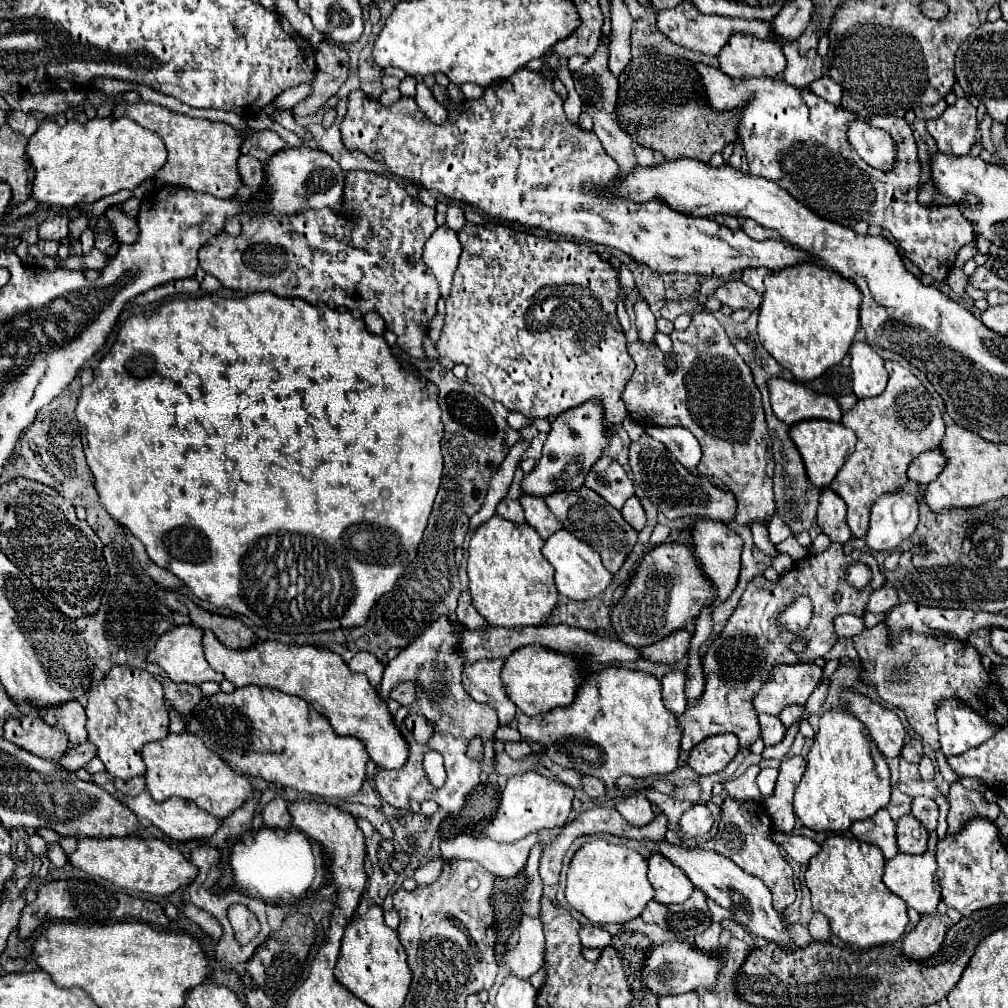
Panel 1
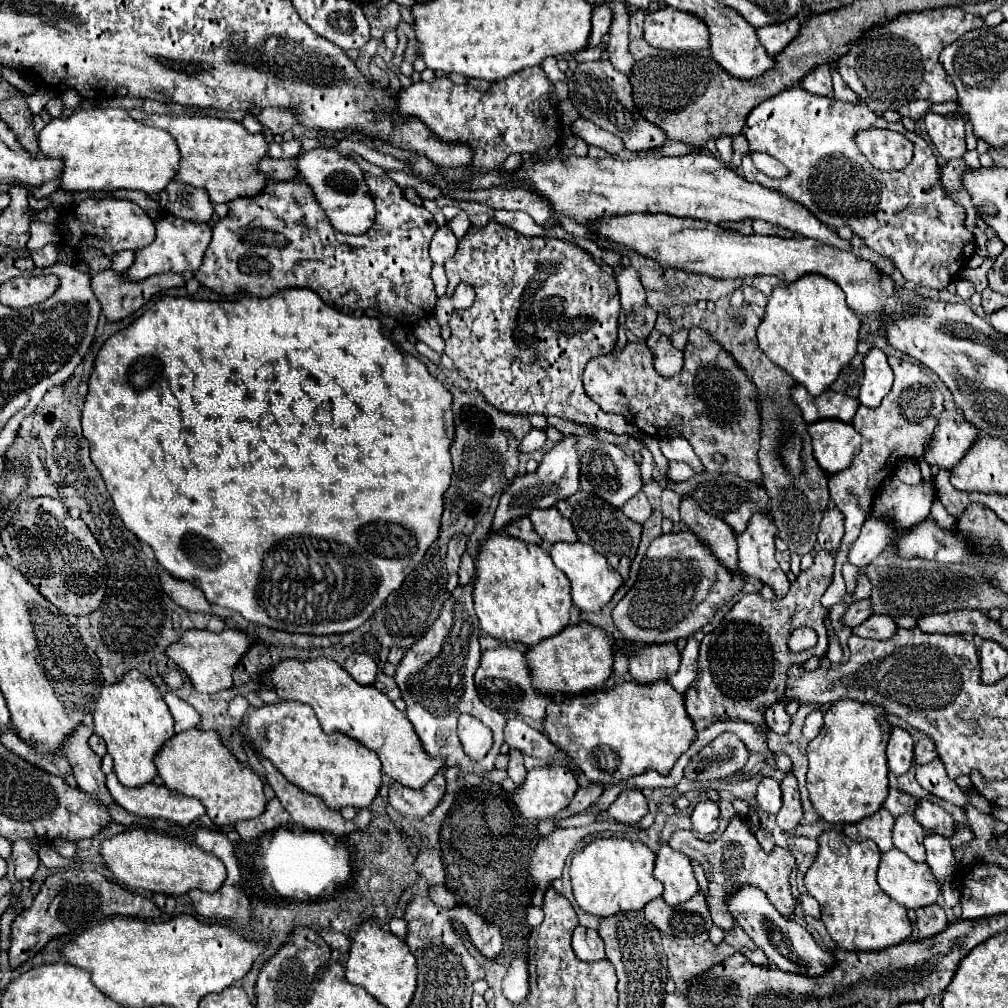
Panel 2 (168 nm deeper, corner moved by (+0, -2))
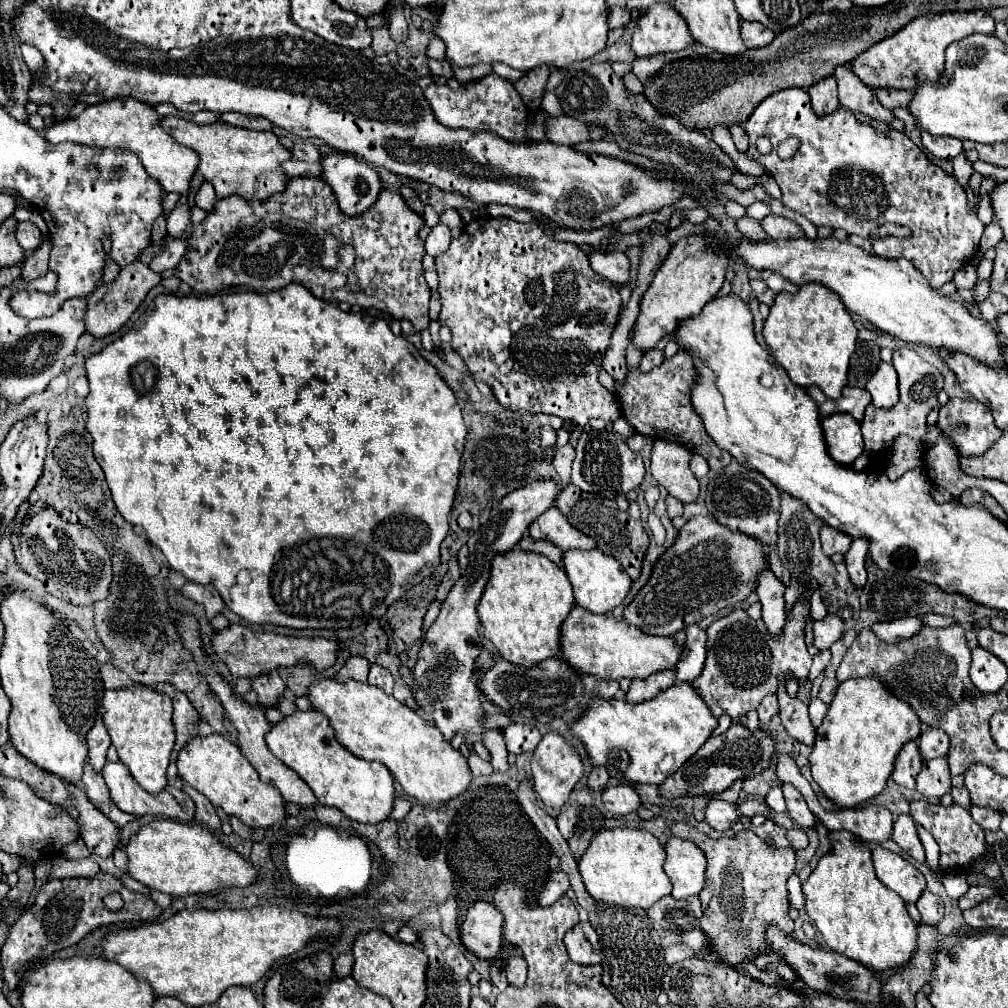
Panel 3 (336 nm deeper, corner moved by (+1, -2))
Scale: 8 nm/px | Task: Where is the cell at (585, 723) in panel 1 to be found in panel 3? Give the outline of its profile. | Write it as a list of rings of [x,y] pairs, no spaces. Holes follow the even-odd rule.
[[[674,684],[660,692],[654,700],[640,704],[624,704],[624,700],[598,698],[586,714],[572,724],[572,734],[578,736],[594,766],[606,766],[610,778],[618,782],[662,784],[666,776],[678,770],[694,752],[704,746],[718,720],[690,684]],[[624,750],[626,754],[614,754]],[[668,758],[668,760],[666,760]]]

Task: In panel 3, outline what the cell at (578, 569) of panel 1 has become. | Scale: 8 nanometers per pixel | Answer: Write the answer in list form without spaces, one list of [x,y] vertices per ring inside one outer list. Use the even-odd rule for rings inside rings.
[[[600,550],[564,552],[564,570],[574,586],[576,604],[594,614],[606,614],[606,612],[614,610],[618,604],[622,604],[622,600],[626,598],[626,594],[630,592],[630,586],[632,586],[632,580],[620,566],[620,562],[614,556],[604,554]]]

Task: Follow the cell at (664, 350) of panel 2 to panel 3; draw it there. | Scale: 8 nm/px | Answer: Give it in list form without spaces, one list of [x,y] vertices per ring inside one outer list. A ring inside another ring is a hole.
[[[650,350],[648,354],[644,354],[642,356],[642,362],[640,362],[640,370],[642,372],[650,372],[652,368],[656,368],[656,366],[660,366],[664,362],[664,354],[660,352],[660,350]]]

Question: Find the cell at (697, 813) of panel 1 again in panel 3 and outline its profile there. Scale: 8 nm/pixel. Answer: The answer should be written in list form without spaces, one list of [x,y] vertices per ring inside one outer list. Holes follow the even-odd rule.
[[[712,800],[706,806],[706,822],[716,830],[728,830],[740,818],[742,818],[742,814],[738,812],[736,804],[730,804],[730,802],[724,802],[724,800]]]

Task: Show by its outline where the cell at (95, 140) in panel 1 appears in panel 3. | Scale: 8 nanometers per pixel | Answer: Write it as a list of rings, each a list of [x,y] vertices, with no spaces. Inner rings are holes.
[[[114,98],[102,104],[92,104],[78,118],[54,122],[54,126],[46,128],[46,140],[50,144],[70,140],[92,148],[110,150],[128,148],[142,160],[146,172],[162,184],[164,192],[178,192],[184,196],[188,194],[190,182],[198,170],[198,154],[192,148],[178,144],[170,134],[160,128],[160,116],[152,104],[134,98]]]

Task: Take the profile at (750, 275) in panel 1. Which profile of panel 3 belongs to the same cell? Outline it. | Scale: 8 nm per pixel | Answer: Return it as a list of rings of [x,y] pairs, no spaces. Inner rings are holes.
[[[764,270],[762,272],[762,280],[778,294],[778,292],[796,292],[798,286],[790,284],[784,276],[780,276],[778,272],[770,272],[770,270]]]

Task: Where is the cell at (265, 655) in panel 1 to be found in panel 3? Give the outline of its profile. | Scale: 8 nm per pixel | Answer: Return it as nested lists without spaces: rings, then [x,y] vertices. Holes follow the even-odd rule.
[[[322,680],[310,686],[308,698],[316,710],[330,718],[338,742],[342,742],[344,748],[358,758],[386,764],[408,796],[428,804],[446,802],[460,796],[470,786],[472,772],[466,756],[450,746],[434,722],[422,718],[380,688],[358,684],[356,680],[346,684]]]

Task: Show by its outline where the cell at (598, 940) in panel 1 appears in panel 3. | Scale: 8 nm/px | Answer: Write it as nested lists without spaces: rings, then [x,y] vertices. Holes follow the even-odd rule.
[[[588,922],[574,924],[564,934],[564,946],[572,962],[588,966],[588,964],[600,964],[602,960],[602,948],[598,942],[598,934]]]

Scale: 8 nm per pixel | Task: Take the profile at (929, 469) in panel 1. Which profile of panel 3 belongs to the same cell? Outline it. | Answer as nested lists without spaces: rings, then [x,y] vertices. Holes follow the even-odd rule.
[[[950,398],[940,408],[938,428],[952,438],[960,456],[984,454],[1002,436],[990,408],[976,398]]]

